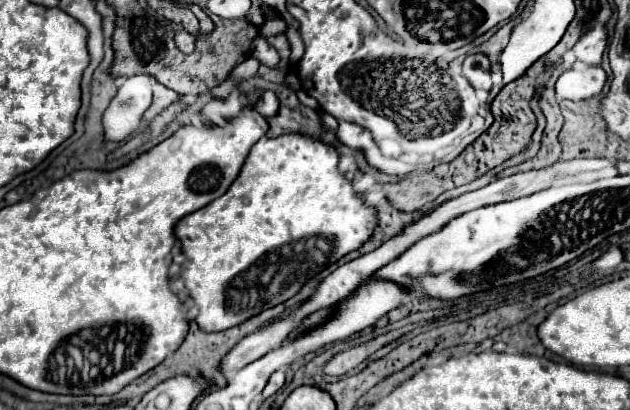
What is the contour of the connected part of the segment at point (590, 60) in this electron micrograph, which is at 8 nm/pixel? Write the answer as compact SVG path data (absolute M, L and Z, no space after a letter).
M603 24L603 26L593 26L591 30L587 30L587 34L579 38L573 50L575 50L575 56L583 60L585 64L601 64L605 46L607 46L607 28Z

